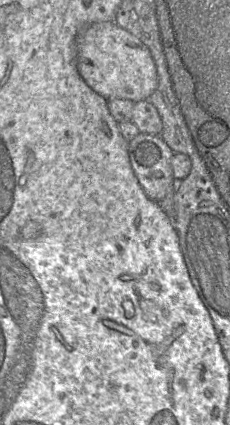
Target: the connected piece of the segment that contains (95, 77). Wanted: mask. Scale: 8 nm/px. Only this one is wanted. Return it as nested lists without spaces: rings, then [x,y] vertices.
[[[115,21],[94,23],[83,30],[77,40],[77,70],[85,83],[106,100],[146,100],[158,84],[156,65],[147,46]]]

